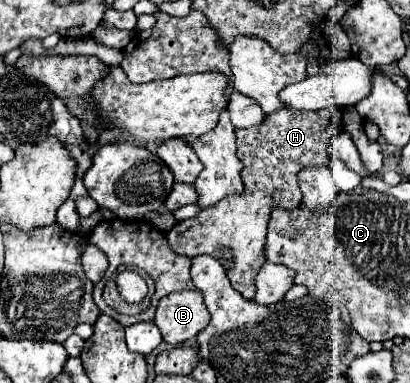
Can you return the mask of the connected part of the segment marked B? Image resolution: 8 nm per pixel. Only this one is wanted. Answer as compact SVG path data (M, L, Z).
M189 289L163 297L157 305L155 323L161 329L163 341L169 345L179 345L195 337L209 323L203 293L199 289Z

